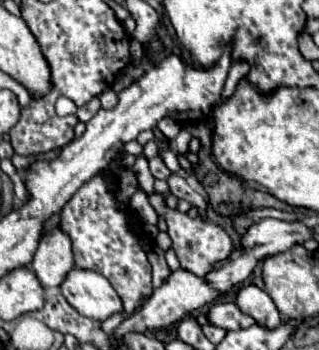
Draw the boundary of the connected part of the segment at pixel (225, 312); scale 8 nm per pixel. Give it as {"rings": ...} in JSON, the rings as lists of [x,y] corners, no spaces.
{"rings":[[[215,302],[209,308],[209,322],[225,330],[243,330],[257,324],[249,314],[241,312],[233,302]]]}

